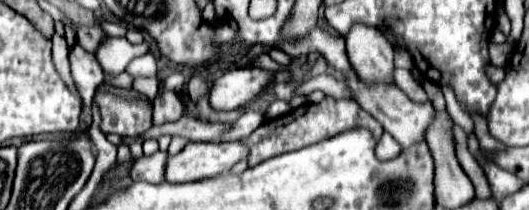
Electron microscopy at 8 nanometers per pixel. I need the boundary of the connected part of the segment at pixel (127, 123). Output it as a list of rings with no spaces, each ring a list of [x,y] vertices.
[[[97,93],[95,105],[101,115],[101,131],[117,133],[119,137],[135,137],[153,125],[153,101],[151,99],[125,99],[115,93]]]

